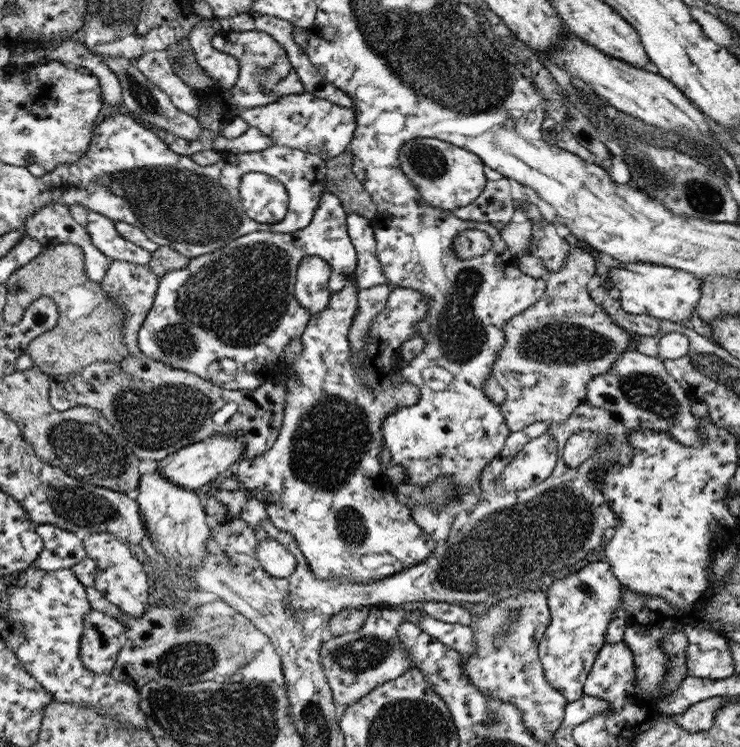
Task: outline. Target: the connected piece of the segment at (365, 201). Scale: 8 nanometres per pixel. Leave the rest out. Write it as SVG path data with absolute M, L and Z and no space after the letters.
M350 150L325 160L327 173L325 185L327 191L335 194L347 214L357 214L373 219L377 215L377 206L353 173L353 158Z

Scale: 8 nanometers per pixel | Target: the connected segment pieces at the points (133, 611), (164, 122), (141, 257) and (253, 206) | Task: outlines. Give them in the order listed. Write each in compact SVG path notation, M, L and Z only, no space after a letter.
M109 532L90 533L82 539L85 555L95 560L96 578L93 587L118 606L123 615L140 617L148 605L148 576L144 566L132 556L128 543L122 542Z
M104 55L100 57L102 57L104 64L114 72L116 78L118 78L118 82L120 82L124 111L130 111L130 114L140 122L150 122L150 124L154 124L158 128L177 134L180 138L190 140L199 139L202 130L199 120L194 116L178 110L170 100L170 97L165 92L162 92L162 89L157 87L147 76L144 76L134 62L122 60L122 56L120 55Z
M81 204L68 205L73 219L82 225L91 236L94 246L112 261L132 262L136 265L149 265L152 254L126 240L115 227L115 222L106 215L94 212Z
M247 172L239 184L239 197L245 213L263 226L284 220L289 194L277 178L260 172Z

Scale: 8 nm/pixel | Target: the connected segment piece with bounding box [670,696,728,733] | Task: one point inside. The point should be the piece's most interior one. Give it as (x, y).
(699, 716)

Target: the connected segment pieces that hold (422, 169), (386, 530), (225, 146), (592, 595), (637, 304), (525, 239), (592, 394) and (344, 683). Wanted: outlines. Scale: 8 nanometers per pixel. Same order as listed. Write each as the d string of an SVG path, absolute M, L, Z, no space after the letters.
M413 138L402 145L399 161L403 173L419 190L420 198L445 211L466 206L480 196L487 181L484 162L477 155L437 138Z
M352 281L342 291L333 293L330 305L326 307L326 310L311 318L305 331L299 336L303 344L302 352L300 352L299 357L294 362L288 364L292 368L293 373L292 377L287 379L287 382L284 382L284 386L286 386L286 404L283 414L283 425L279 435L271 446L271 449L267 450L264 454L253 456L248 460L240 460L238 470L236 470L236 474L234 475L239 480L242 488L252 498L262 502L267 510L267 516L272 521L272 525L276 529L293 536L293 539L297 542L297 547L302 551L304 558L307 560L309 569L314 573L316 578L321 578L322 580L326 580L327 578L347 578L354 582L355 580L366 581L386 578L391 574L396 574L400 570L424 562L437 547L437 542L429 534L422 531L420 526L414 523L411 510L396 498L396 485L392 484L386 473L382 473L382 469L380 469L380 445L383 439L381 422L385 420L387 414L393 413L398 407L412 406L420 398L420 389L408 383L408 381L402 381L401 376L399 376L406 362L400 358L398 350L403 342L418 335L416 323L424 321L426 311L428 311L428 301L420 291L399 287L392 289L390 294L388 294L385 308L378 313L378 317L374 319L374 323L370 325L367 331L369 341L366 343L365 348L361 350L361 354L359 354L361 356L361 362L359 364L351 364L349 361L351 359L351 346L348 339L350 327L352 326L352 322L354 322L354 316L358 314L357 294L359 290L355 282Z
M249 127L246 132L237 138L226 138L223 134L218 133L214 138L215 151L223 154L244 154L247 152L258 152L274 145L274 141L254 127Z
M608 561L585 562L574 573L555 579L547 592L551 621L537 643L546 680L568 703L580 700L598 651L605 645L605 634L615 610L622 604L620 581Z
M622 263L618 268L610 269L608 272L610 281L614 288L621 292L618 302L627 314L647 315L654 317L660 322L669 320L670 322L682 324L683 320L691 317L691 311L697 309L698 301L701 297L700 282L696 280L694 274L682 270L675 270L670 266L660 266L654 263Z
M516 210L501 230L501 237L506 242L514 260L528 254L532 225L524 213Z
M634 348L616 360L604 375L592 378L587 385L586 402L606 408L627 429L657 430L673 436L682 446L699 446L701 420L691 411L691 400L670 376L660 358L646 356Z
M372 606L368 618L359 631L350 631L335 637L326 635L319 651L319 661L331 688L334 703L342 704L345 707L350 706L360 698L365 697L367 692L376 688L380 683L388 682L413 666L411 652L403 642L399 642L399 625L406 621L406 607Z

